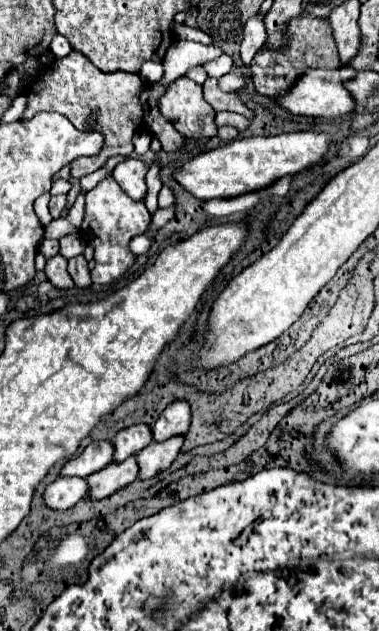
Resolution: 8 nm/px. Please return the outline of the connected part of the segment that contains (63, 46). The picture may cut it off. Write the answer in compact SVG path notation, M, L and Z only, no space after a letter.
M56 34L56 36L54 36L50 50L56 54L56 58L64 58L66 54L70 54L70 52L72 52L72 48L70 48L68 40L66 40L64 36L60 36L60 34Z

